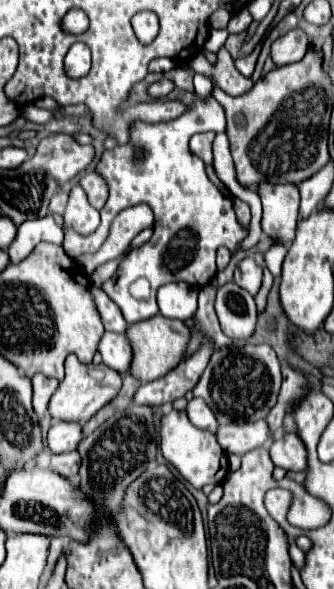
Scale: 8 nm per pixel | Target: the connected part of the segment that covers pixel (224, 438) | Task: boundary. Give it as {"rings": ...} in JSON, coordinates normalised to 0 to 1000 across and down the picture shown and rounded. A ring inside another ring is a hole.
{"rings":[[[796,713],[731,716],[731,720],[683,720],[659,723],[653,750],[665,754],[677,771],[737,771],[760,761],[808,754],[820,744],[808,737],[808,723]]]}

